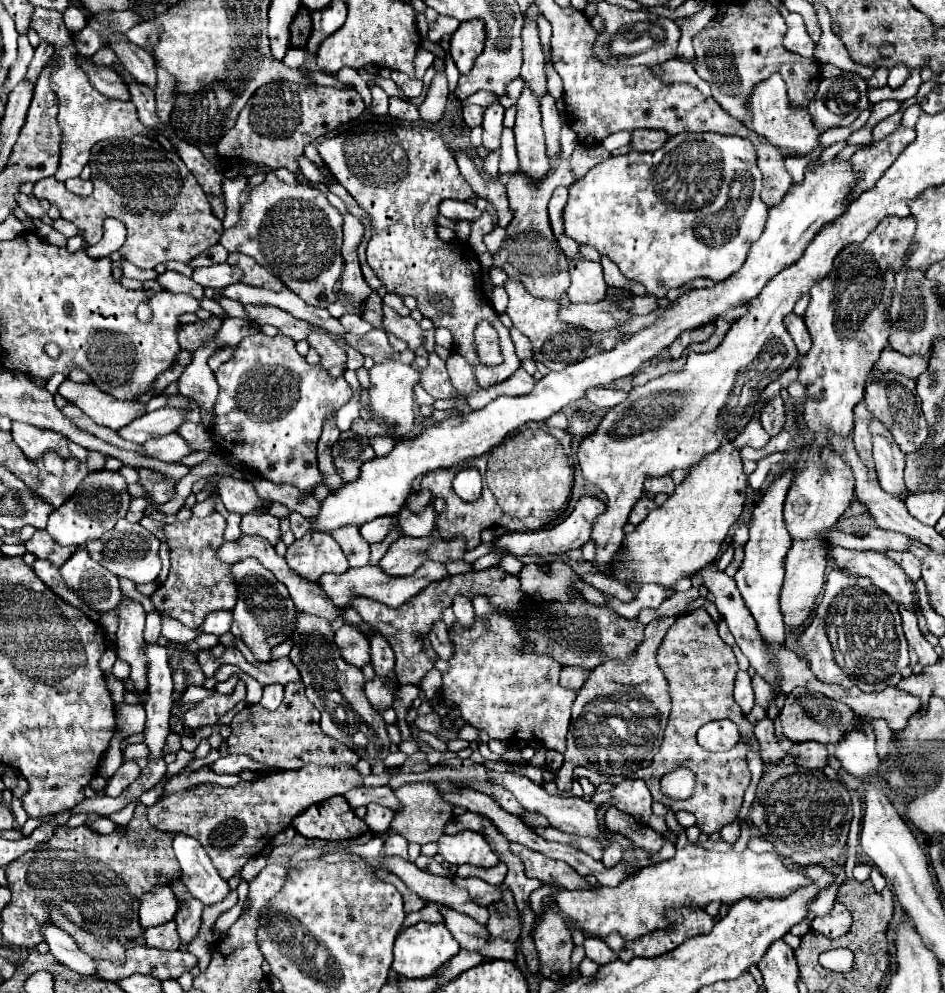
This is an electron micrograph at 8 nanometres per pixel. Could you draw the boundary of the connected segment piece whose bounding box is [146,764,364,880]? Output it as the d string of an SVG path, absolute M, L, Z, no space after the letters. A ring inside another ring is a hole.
M306 764L300 770L284 770L258 782L240 780L236 786L224 788L218 784L198 784L190 790L162 796L156 804L146 808L148 822L165 832L188 834L202 842L206 854L214 862L222 878L232 878L250 858L262 854L270 840L290 826L290 822L308 806L326 798L346 794L360 788L362 776L356 766L318 766Z

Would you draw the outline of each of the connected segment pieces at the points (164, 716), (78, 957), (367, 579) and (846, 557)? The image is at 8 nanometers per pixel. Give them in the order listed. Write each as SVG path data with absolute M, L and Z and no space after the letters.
M150 644L146 646L148 654L148 700L146 700L146 730L144 730L144 744L150 748L148 760L162 758L162 746L166 736L170 734L170 710L174 706L174 682L172 670L168 666L168 652L162 646Z
M48 924L48 926L42 926L42 938L50 946L50 954L60 964L68 966L70 970L82 976L98 976L94 960L78 948L78 944L74 942L74 938L70 938L70 934L66 934L54 924Z
M426 560L410 576L386 576L378 566L362 566L356 570L348 570L344 574L326 574L326 576L322 576L320 586L338 608L344 608L350 602L350 598L354 598L354 596L366 596L366 598L378 600L390 608L396 608L396 606L402 606L402 602L408 602L414 594L418 594L418 590L424 590L430 582L438 582L442 578L450 578L450 572L446 570L446 566Z
M832 548L832 558L836 564L852 574L852 576L866 576L878 586L882 592L886 592L896 604L906 606L910 612L918 612L920 604L914 602L914 582L906 572L892 562L886 554L882 552L856 552L856 550L846 550L846 548Z

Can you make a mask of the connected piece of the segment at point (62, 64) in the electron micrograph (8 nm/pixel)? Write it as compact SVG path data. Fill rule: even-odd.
M36 8L34 20L30 28L40 36L40 40L48 42L54 46L54 56L52 56L52 78L50 86L58 96L58 124L62 128L62 152L60 152L60 166L58 172L54 174L60 182L65 182L68 178L74 178L82 172L82 168L88 164L90 148L104 140L104 138L116 138L116 136L146 136L150 128L146 128L136 114L136 106L132 102L122 102L122 100L112 100L100 94L90 80L86 78L86 72L76 64L76 46L74 44L74 34L70 34L64 26L62 14L58 10L46 8Z

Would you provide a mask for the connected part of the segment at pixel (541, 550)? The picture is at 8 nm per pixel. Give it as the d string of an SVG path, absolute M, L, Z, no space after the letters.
M582 496L572 514L560 522L558 526L554 528L544 528L544 530L534 530L534 532L512 532L512 534L504 534L500 538L496 538L498 546L516 554L516 556L524 556L524 554L548 554L548 552L554 552L554 554L562 554L562 552L568 552L568 550L574 550L574 548L580 548L584 546L588 540L590 540L590 530L592 530L592 522L598 514L602 514L606 510L604 502L600 502L598 498L592 498L592 496Z

